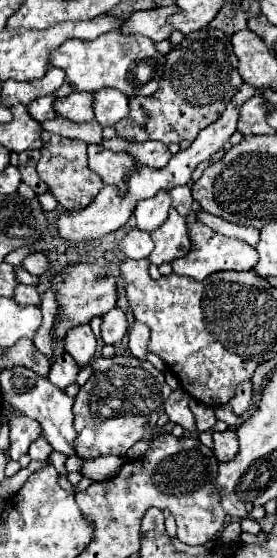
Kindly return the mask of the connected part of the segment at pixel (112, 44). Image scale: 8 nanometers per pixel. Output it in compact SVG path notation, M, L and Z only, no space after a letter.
M109 30L95 40L67 40L51 52L49 64L65 72L65 82L53 95L65 97L73 90L97 92L111 86L127 96L149 96L159 88L165 56L155 50L155 44L143 36L123 36L119 30Z

